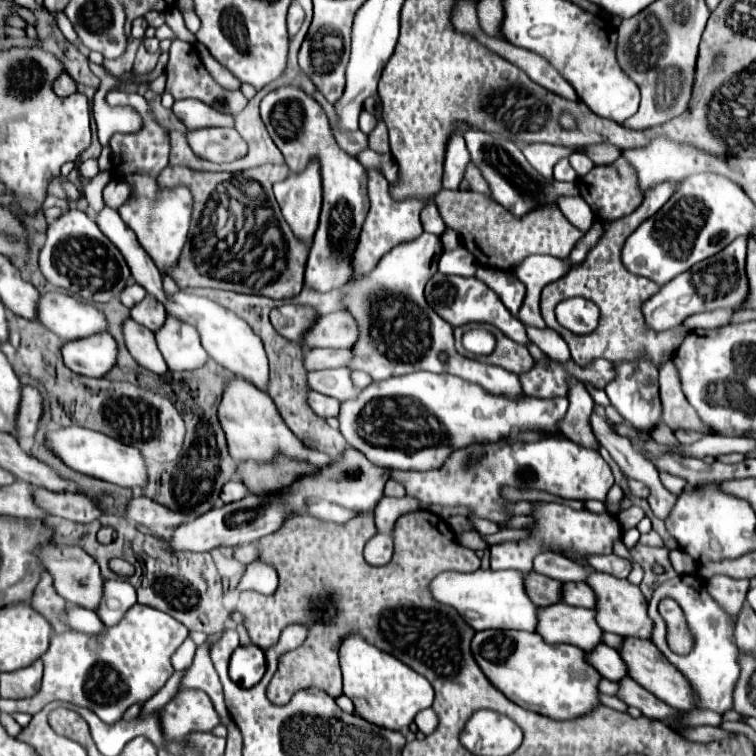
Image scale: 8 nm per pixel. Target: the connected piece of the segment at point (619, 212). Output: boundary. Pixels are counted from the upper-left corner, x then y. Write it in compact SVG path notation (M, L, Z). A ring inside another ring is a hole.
M617 159L611 165L597 165L597 167L591 169L591 173L587 173L585 177L579 177L575 183L579 185L581 197L589 203L589 207L593 209L593 213L595 213L597 219L615 221L615 219L627 217L643 201L641 191L637 187L637 175L635 175L635 171L631 169L631 165L625 159Z

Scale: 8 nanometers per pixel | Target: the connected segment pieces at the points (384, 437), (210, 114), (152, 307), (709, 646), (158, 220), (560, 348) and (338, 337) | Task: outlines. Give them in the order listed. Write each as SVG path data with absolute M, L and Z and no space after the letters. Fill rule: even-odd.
M417 371L417 373L409 373L403 377L391 377L379 383L371 383L369 387L365 387L363 391L359 391L359 395L355 399L343 401L341 403L341 413L339 413L339 429L345 437L345 441L359 449L371 463L375 463L377 467L385 467L385 469L403 469L403 471L427 471L427 469L435 469L435 465L443 463L443 457L447 457L447 453L451 453L451 449L461 449L461 445L471 445L471 443L479 443L479 441L497 441L499 437L507 437L509 431L513 427L535 427L535 429L545 429L545 431L557 431L557 423L563 419L565 411L569 407L567 397L555 397L555 399L533 399L533 397L525 397L523 401L511 401L507 397L497 397L497 395L489 395L485 393L479 385L463 381L459 377L453 375L437 375L437 373L429 373L429 371Z
M181 99L175 101L173 113L177 115L179 121L191 131L191 129L201 129L201 127L233 127L233 117L219 115L215 109L209 105L201 103L199 99Z
M147 295L139 305L135 305L131 309L131 319L145 325L153 333L163 327L165 317L167 317L167 313L165 313L163 305L159 305L159 301L155 301L155 297L151 297L151 295Z
M693 573L693 575L677 575L669 581L663 581L655 591L653 597L649 601L649 617L655 621L655 633L653 633L653 643L661 649L661 653L675 665L679 667L679 671L683 675L687 675L689 683L693 685L693 689L699 693L699 701L701 701L701 709L711 709L717 713L725 713L733 709L733 691L741 673L741 665L739 665L739 649L735 645L735 623L737 619L731 617L707 591L707 583L701 575ZM671 595L683 609L685 613L685 621L687 627L693 635L693 649L687 655L677 655L669 649L667 645L667 625L663 621L663 617L657 611L657 605L663 597Z
M113 89L113 91L107 93L105 101L111 107L131 105L143 117L143 129L139 133L131 133L131 135L115 133L111 137L111 141L109 141L111 163L113 163L111 171L113 171L115 179L125 181L131 187L131 195L119 207L119 215L135 231L139 243L143 245L147 255L153 259L157 269L163 275L167 275L167 271L177 267L179 255L181 255L181 251L183 251L183 247L187 243L187 233L189 233L191 213L193 213L191 211L193 209L191 189L185 187L185 185L165 189L165 187L161 187L157 183L157 177L159 177L161 169L165 169L167 163L169 163L169 135L157 123L147 99L141 97L139 93L127 93L127 91Z
M525 325L525 329L527 329L529 339L531 339L545 355L549 355L553 361L557 361L557 363L567 363L567 361L571 361L569 347L567 347L567 343L561 339L561 335L559 335L557 331L537 329L537 327L531 327L531 325Z
M335 311L317 321L303 333L301 345L311 347L333 347L333 349L349 349L357 341L357 325L349 313Z

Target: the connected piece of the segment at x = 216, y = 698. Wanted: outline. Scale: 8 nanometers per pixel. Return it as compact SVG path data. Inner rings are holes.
M209 637L209 641L197 649L193 665L185 671L185 675L179 683L179 691L181 689L205 689L205 693L209 695L221 717L221 723L227 726L231 719L225 705L222 684L219 681L219 675L215 673L215 669L211 665L211 659L209 659L211 641L213 641L213 637Z

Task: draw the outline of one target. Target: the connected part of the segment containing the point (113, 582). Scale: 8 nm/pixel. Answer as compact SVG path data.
M109 579L109 581L105 581L103 597L97 607L97 615L109 627L109 625L115 625L117 621L121 621L123 613L133 603L137 603L135 587L123 579Z

